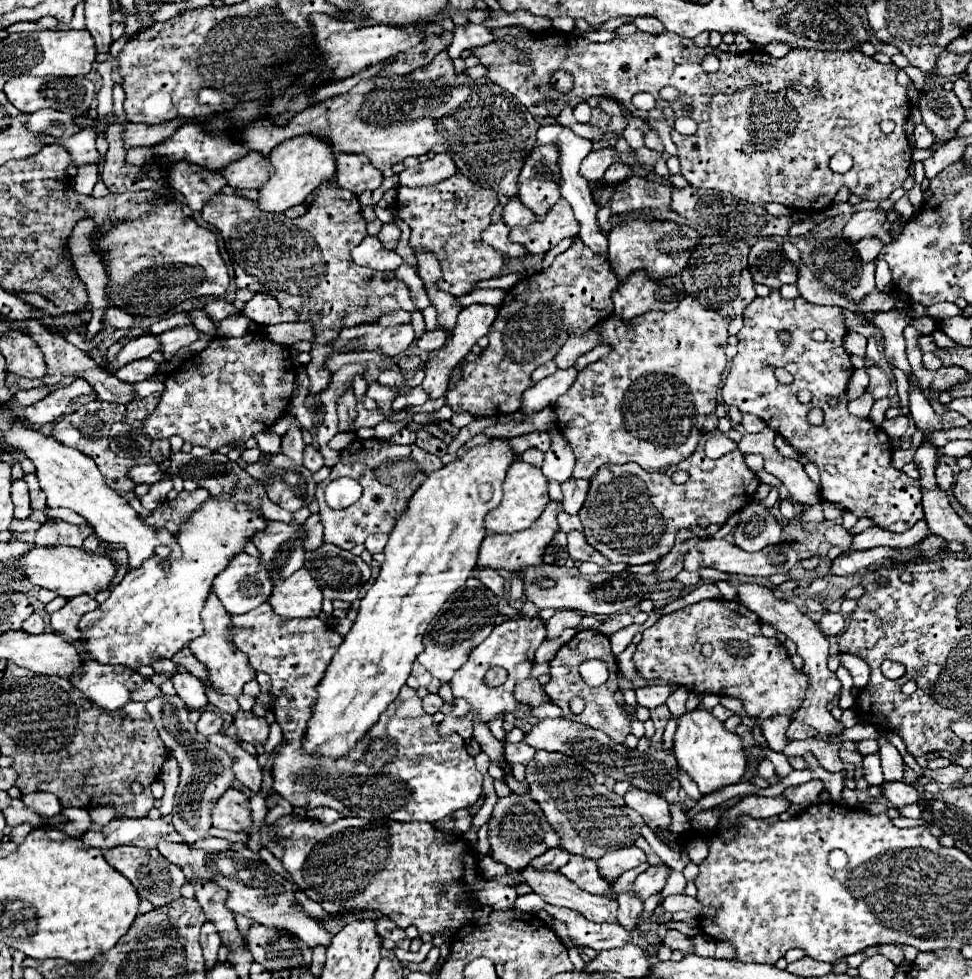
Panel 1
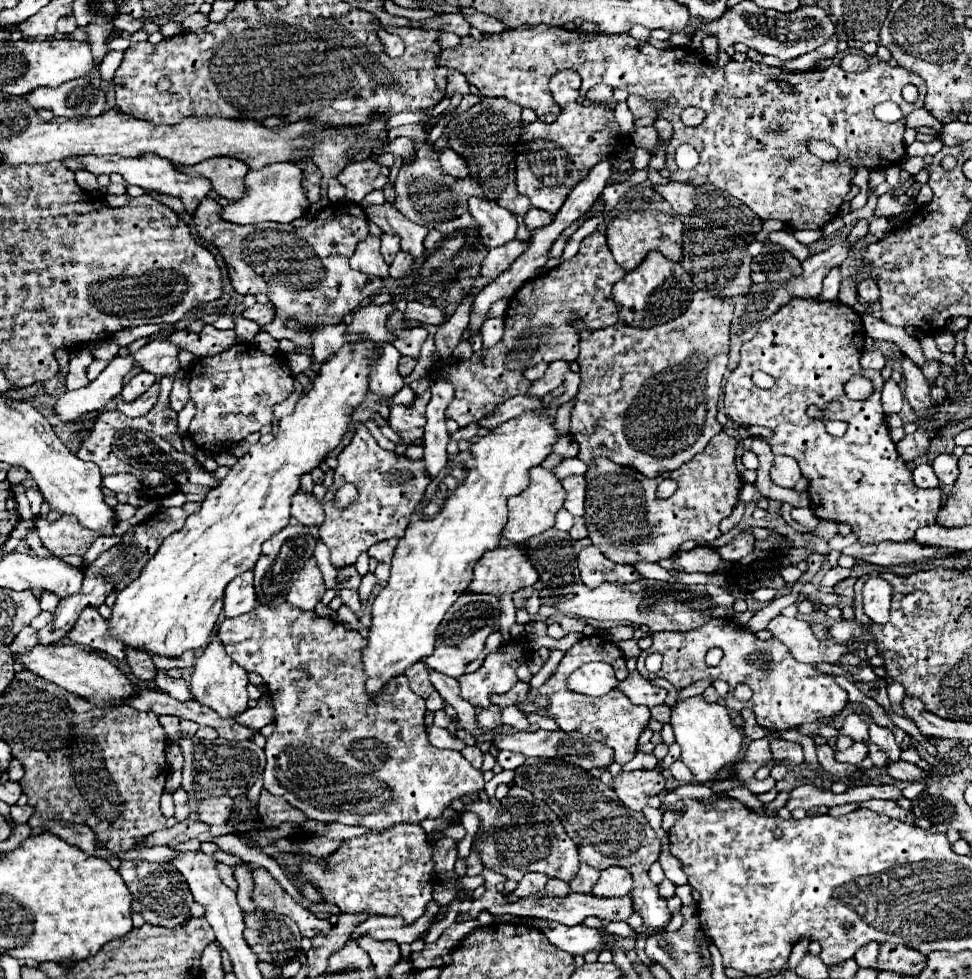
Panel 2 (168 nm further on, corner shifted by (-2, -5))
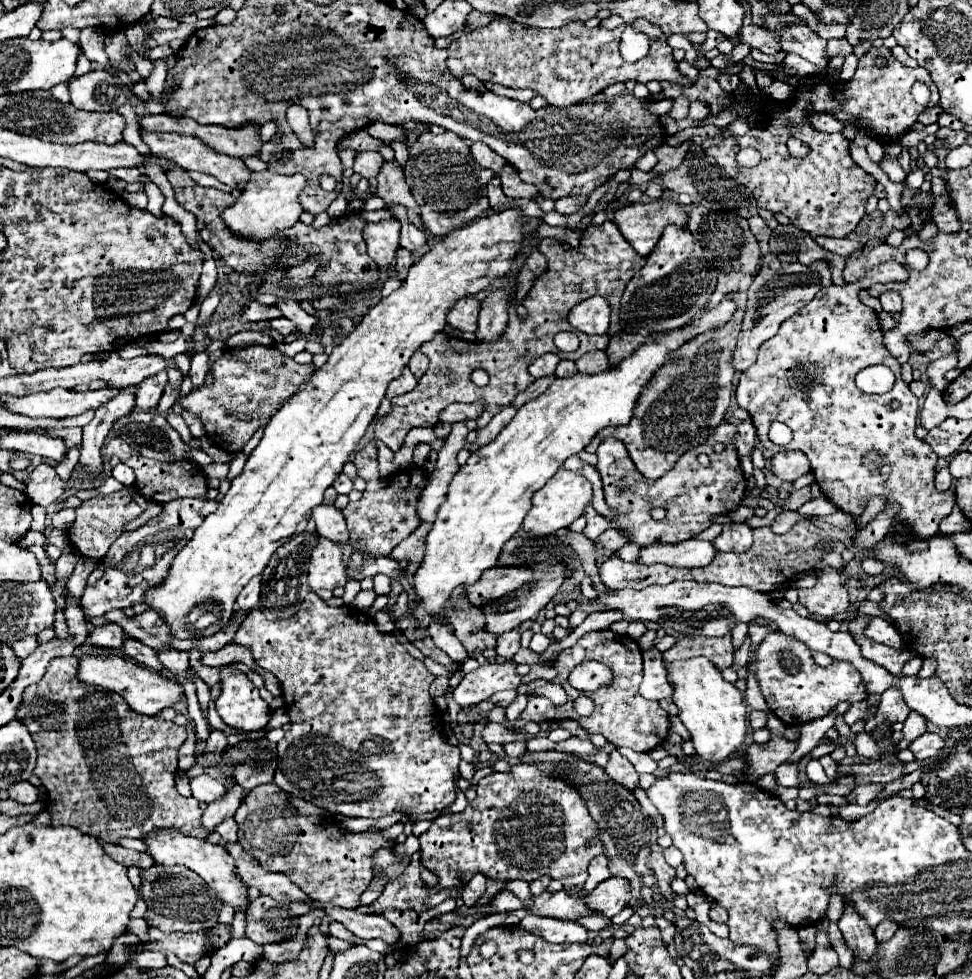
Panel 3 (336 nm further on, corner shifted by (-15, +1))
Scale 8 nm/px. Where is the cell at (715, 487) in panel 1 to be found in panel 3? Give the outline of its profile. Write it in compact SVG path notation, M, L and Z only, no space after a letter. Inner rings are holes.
M723 422L705 444L685 452L677 460L675 468L657 480L649 480L637 470L623 442L615 438L603 440L597 448L597 456L599 456L597 470L603 480L605 502L609 508L615 510L615 518L611 518L613 528L621 530L631 544L637 544L641 548L647 544L675 544L675 542L689 540L695 534L707 530L713 524L711 522L713 516L733 512L741 504L747 492L747 478L743 476L739 454L733 444L733 438L737 434L735 430L737 430L735 424ZM715 442L725 444L723 454L713 452ZM699 452L711 456L709 468L697 462ZM653 508L665 508L667 510L665 520L661 522L653 520L651 518Z

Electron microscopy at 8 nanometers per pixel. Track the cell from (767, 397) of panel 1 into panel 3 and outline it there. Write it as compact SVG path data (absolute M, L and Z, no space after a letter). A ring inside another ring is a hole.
M885 262L873 268L865 278L859 282L845 284L845 286L829 286L823 288L807 306L803 306L795 316L785 320L779 328L779 332L763 342L757 354L757 362L741 372L735 396L737 404L745 408L751 414L751 420L757 428L757 436L761 444L769 452L781 452L781 450L801 450L807 454L811 462L813 476L825 494L827 500L831 500L839 510L859 516L863 514L867 502L875 496L881 496L887 500L887 504L897 504L897 522L907 522L911 526L911 534L917 538L929 538L939 532L939 522L951 514L955 506L955 494L953 492L937 492L933 486L935 478L935 466L937 466L937 454L929 448L927 442L921 442L913 436L919 416L917 398L911 394L909 386L901 380L901 366L899 362L885 350L883 346L883 334L879 326L877 314L861 304L859 290L867 289L876 283L902 282L907 280L907 270L903 264L897 262ZM893 270L893 274L891 274ZM871 364L883 364L893 370L897 376L897 382L889 394L883 396L869 396L863 394L855 386L855 374L861 368L867 368ZM891 400L897 400L899 406L891 408ZM773 420L779 420L787 424L793 430L793 440L787 446L777 446L769 440L769 424ZM869 452L879 452L885 460L883 470L867 470L863 458Z

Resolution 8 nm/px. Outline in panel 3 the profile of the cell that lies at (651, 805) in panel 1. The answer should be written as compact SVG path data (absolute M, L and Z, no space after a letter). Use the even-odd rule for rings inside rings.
M619 752L609 754L609 762L605 766L605 772L609 774L609 778L613 778L615 782L623 784L629 790L639 788L639 774L635 772L633 764Z

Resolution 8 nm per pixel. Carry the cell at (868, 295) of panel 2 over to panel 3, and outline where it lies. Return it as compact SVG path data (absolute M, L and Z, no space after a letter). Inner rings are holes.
M887 290L879 296L879 300L881 300L881 306L885 312L901 312L901 298L897 292Z

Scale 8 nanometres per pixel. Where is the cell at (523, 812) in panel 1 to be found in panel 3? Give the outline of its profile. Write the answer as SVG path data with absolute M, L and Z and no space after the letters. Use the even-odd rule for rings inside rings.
M515 764L511 774L493 772L479 780L477 798L461 814L441 814L431 828L419 836L423 866L439 876L439 888L463 888L475 872L499 880L535 880L551 876L563 880L565 888L581 888L587 880L589 862L603 852L597 824L591 820L583 798L565 782L543 776L535 766Z

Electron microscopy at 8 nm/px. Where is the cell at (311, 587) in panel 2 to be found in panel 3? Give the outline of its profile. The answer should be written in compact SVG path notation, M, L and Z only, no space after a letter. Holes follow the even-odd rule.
M327 538L319 540L319 544L311 552L309 574L307 574L307 582L313 592L323 588L333 590L337 586L345 586L347 574L341 564L341 556L343 552L335 542Z

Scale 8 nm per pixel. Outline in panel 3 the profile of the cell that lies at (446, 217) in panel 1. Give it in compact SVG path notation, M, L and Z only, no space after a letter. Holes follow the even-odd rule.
M423 132L409 150L405 178L413 198L421 208L419 214L425 228L433 236L445 236L489 210L485 188L495 178L495 174L493 170L479 168L479 164L469 154L469 146L463 144L457 134Z

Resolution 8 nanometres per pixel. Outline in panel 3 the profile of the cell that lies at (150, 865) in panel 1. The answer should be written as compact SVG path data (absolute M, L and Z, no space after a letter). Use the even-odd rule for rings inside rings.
M157 866L141 870L141 896L147 902L145 920L163 932L197 932L217 924L221 900L187 866Z

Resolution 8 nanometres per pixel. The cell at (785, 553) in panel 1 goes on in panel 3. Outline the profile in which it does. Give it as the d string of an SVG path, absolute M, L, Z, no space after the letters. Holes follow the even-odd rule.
M685 540L679 544L651 544L641 548L639 562L643 564L667 564L675 568L703 568L711 564L715 556L715 546L705 540Z

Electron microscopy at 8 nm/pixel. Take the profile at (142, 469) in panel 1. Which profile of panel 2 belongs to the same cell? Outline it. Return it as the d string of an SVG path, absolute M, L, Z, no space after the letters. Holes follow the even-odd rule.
M114 474L104 476L102 484L112 492L124 492L124 494L138 494L138 480L132 474Z

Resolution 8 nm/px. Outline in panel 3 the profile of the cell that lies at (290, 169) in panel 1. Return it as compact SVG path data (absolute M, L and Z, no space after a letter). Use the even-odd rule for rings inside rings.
M269 170L253 172L239 200L233 206L229 206L221 214L221 218L235 234L243 234L255 240L271 238L277 230L289 228L299 220L303 212L303 206L299 204L299 194L303 192L305 186L307 186L307 180L303 178L303 174L293 174L293 176L283 174L281 176L281 174L271 174Z

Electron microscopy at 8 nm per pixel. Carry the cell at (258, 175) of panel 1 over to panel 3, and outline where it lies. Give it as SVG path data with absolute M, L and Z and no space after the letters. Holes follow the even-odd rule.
M141 134L141 136L143 136L143 142L151 148L151 154L161 156L161 158L171 158L183 170L197 170L197 172L209 174L209 176L217 178L219 182L223 182L223 184L227 184L231 188L237 188L237 190L243 190L245 184L249 182L251 170L245 166L243 160L211 152L205 144L201 144L193 136L183 136L183 134Z

